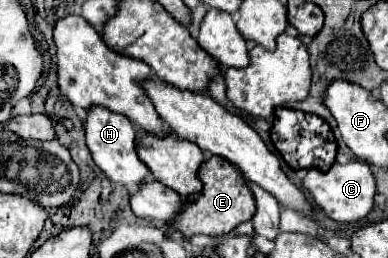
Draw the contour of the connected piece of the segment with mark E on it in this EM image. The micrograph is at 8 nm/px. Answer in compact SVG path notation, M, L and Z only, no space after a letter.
M212 157L204 161L198 169L198 177L202 181L202 195L196 195L196 201L186 201L182 199L182 207L176 213L176 217L168 223L168 233L182 233L184 239L190 239L194 235L210 235L210 237L220 237L230 233L236 225L252 219L254 215L254 197L244 181L244 177L238 175L238 169L230 165L222 157Z

